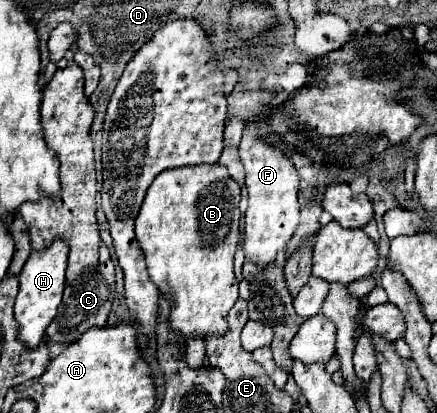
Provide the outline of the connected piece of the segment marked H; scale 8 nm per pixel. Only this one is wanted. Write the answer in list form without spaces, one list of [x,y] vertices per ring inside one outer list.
[[[54,239],[46,249],[42,251],[32,251],[28,261],[24,263],[18,279],[20,279],[20,291],[16,297],[16,321],[20,325],[20,339],[28,345],[28,347],[36,347],[46,333],[46,327],[50,325],[50,321],[56,317],[58,305],[62,301],[62,293],[64,293],[64,283],[66,283],[66,261],[68,261],[68,243],[62,239]]]

